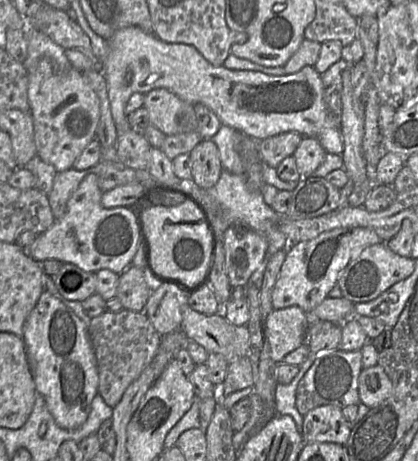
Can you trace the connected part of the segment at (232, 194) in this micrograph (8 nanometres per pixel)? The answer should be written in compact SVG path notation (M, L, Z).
M223 169L219 180L213 187L208 188L208 192L211 193L222 206L230 210L230 215L233 218L245 222L265 236L268 242L265 258L249 279L250 284L254 284L260 289L263 274L271 257L277 251L288 248L289 245L289 240L277 226L277 219L280 214L275 212L269 204L265 203L260 191L252 190L247 186L244 174L233 174L226 169Z

